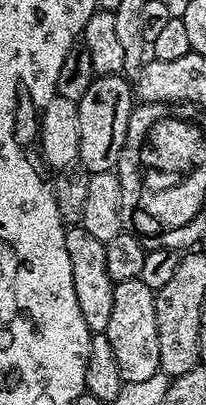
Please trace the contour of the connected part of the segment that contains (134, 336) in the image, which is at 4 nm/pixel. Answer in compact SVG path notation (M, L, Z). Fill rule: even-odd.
M138 279L115 285L114 302L110 306L110 326L106 335L114 350L118 374L123 383L142 382L160 371L156 293L146 286L146 282Z

